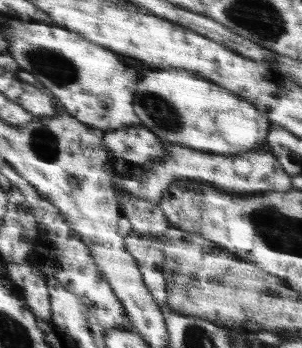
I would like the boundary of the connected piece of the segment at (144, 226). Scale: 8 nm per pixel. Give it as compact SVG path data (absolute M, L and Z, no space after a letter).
M133 196L133 198L127 198L121 204L123 204L123 212L125 212L123 216L129 218L135 232L159 236L169 228L169 222L163 216L162 207L157 206L157 203Z

